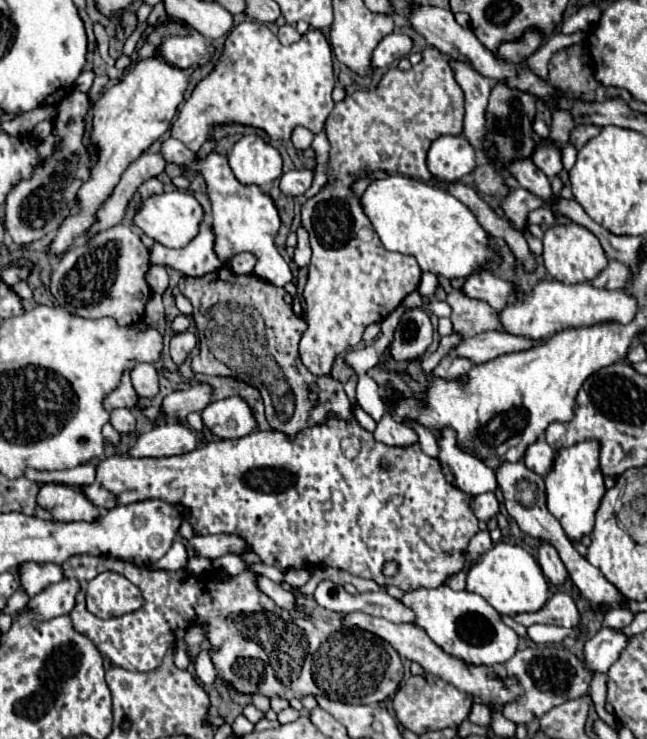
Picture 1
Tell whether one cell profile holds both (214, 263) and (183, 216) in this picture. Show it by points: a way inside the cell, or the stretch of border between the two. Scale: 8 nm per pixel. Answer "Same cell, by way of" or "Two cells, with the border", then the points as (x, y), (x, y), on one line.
Two cells, with the border (156, 243), (174, 249), (185, 247), (197, 236), (200, 223), (203, 221)

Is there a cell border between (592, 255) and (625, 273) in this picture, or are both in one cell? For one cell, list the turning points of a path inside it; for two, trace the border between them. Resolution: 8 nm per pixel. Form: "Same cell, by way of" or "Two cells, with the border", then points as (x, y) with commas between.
Two cells, with the border (591, 283), (591, 280), (593, 280), (593, 278), (596, 278), (608, 266), (608, 259)

